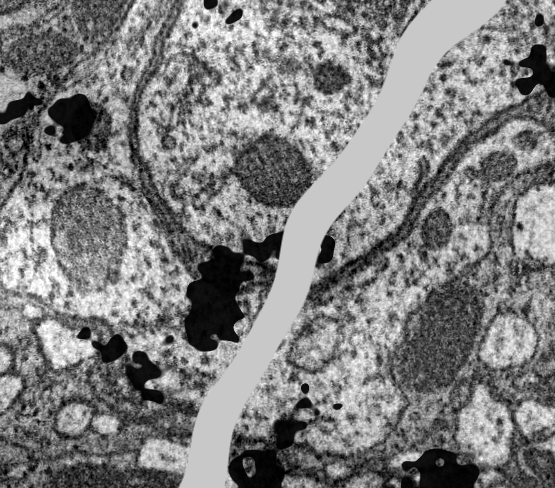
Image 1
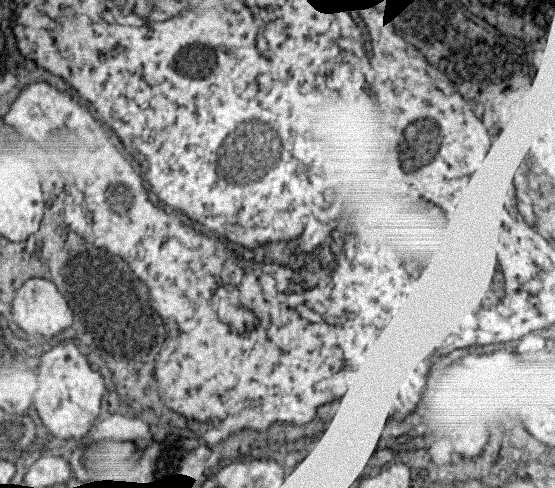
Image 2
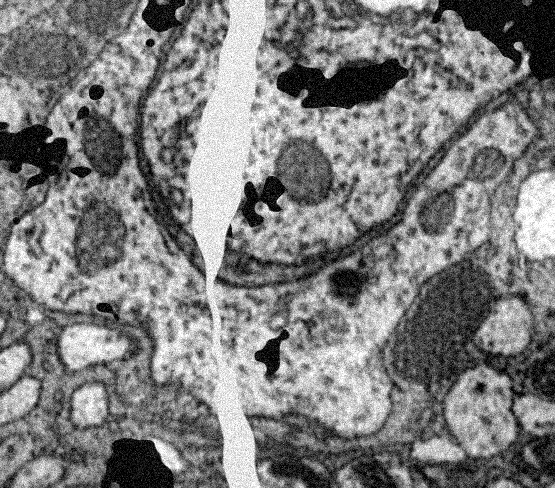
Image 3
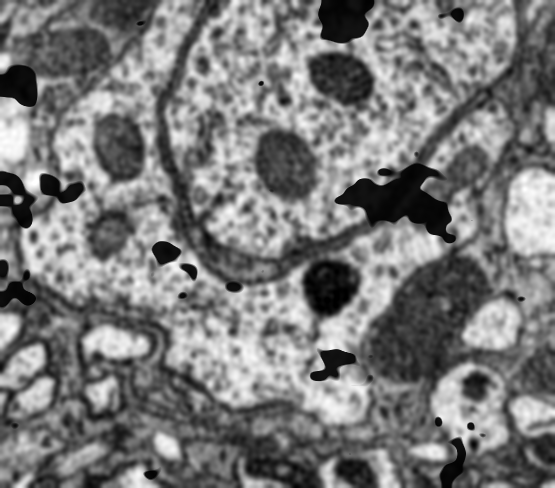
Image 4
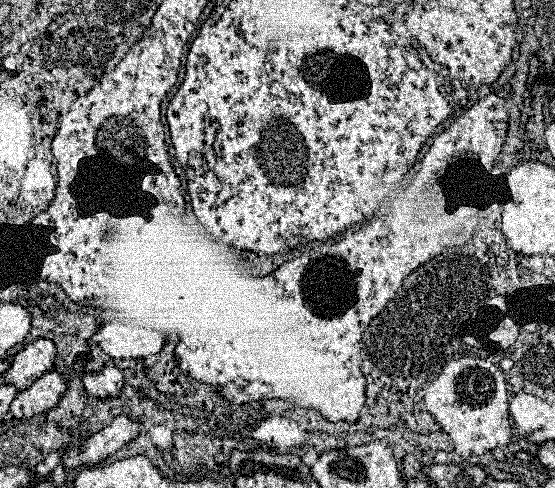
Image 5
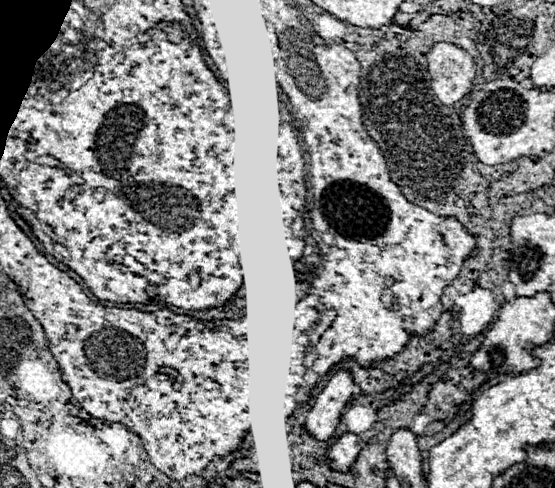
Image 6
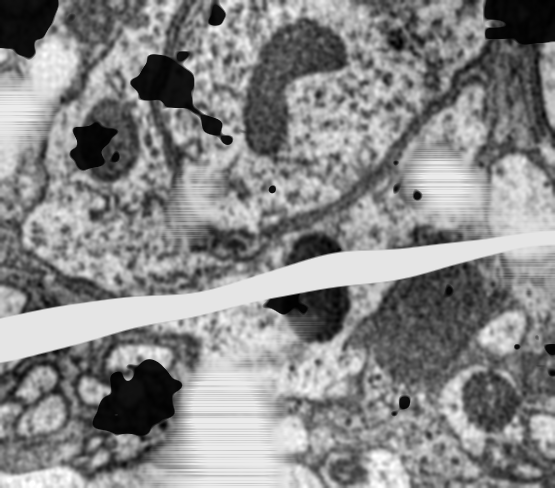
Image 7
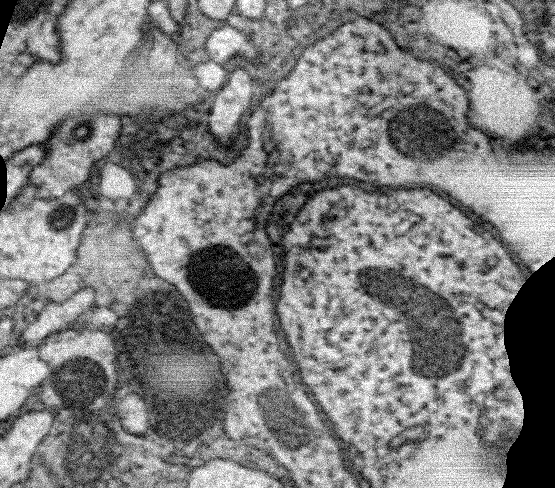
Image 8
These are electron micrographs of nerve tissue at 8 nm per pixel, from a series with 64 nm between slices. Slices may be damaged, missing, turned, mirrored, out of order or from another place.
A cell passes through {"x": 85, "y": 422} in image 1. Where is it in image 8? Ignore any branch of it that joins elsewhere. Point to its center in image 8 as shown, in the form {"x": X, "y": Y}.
{"x": 222, "y": 44}

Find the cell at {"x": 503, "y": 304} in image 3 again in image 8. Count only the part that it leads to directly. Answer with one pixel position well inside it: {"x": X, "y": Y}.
{"x": 131, "y": 413}

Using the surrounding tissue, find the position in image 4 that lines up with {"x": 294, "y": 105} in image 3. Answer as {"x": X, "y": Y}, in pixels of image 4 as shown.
{"x": 275, "y": 104}

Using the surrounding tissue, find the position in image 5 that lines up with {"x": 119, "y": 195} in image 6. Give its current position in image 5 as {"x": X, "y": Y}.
{"x": 272, "y": 93}

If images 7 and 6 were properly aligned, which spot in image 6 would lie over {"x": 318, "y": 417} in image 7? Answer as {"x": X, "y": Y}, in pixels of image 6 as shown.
{"x": 462, "y": 277}

